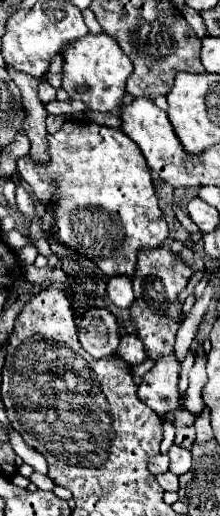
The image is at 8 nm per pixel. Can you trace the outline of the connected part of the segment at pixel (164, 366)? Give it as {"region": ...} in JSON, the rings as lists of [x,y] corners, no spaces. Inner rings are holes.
{"region":[[[161,355],[153,369],[143,375],[137,391],[139,399],[157,415],[165,415],[179,407],[179,359],[177,355]]]}

